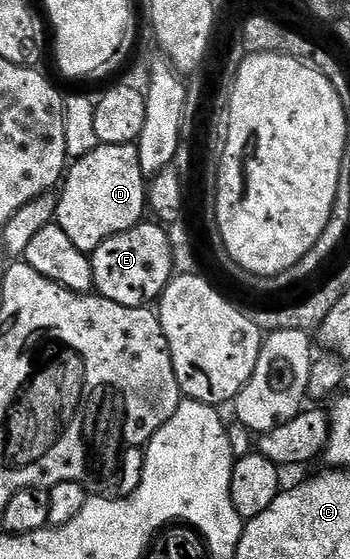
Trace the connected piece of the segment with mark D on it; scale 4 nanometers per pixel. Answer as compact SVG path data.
M94 145L88 152L82 153L77 163L68 167L63 178L63 185L57 194L57 213L55 224L67 232L71 244L82 250L84 254L92 255L93 251L116 234L127 232L136 226L147 214L147 175L139 168L140 149L136 145L102 146Z

